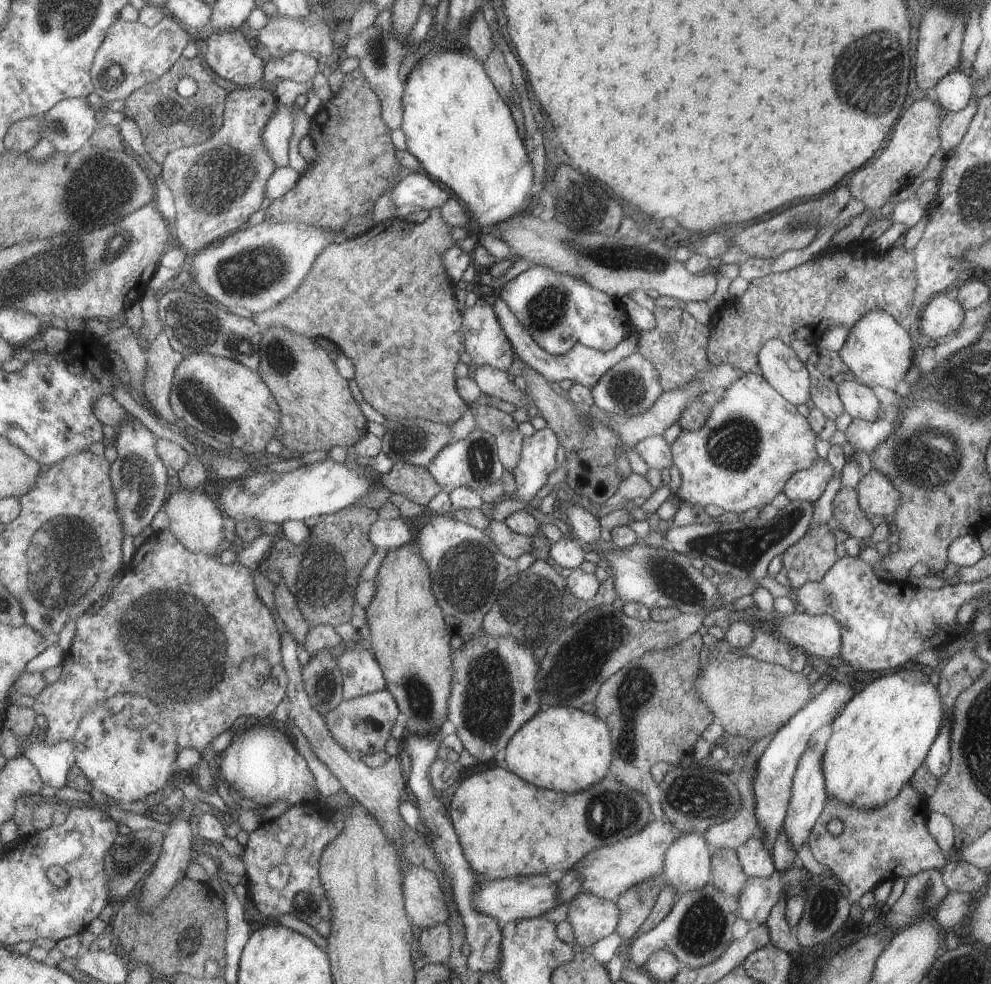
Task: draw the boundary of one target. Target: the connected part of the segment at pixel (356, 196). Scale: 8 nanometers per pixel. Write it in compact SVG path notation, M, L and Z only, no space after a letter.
M359 68L345 76L341 94L323 106L309 128L319 160L309 164L309 170L289 194L265 210L267 222L311 224L337 232L341 232L351 218L371 222L375 202L383 194L391 194L407 172L401 160L395 160L391 128L383 118L383 100Z

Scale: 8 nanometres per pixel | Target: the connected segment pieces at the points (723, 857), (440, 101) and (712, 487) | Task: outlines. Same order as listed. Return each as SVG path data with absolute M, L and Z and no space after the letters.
M719 848L713 854L713 884L725 894L733 896L733 900L741 894L743 884L747 882L747 874L743 872L737 852Z
M437 52L435 58L421 60L405 82L405 122L403 132L407 150L423 164L425 172L445 184L467 206L469 216L479 224L481 234L493 232L501 224L523 216L531 210L529 198L535 184L535 170L529 152L521 140L511 108L503 100L499 88L487 74L487 68L477 58L465 52Z
M747 374L747 376L743 376L741 380L737 380L733 386L729 386L729 388L723 392L723 400L719 400L719 402L713 406L713 414L711 414L711 418L707 420L707 424L705 424L701 430L697 430L697 432L683 430L683 432L677 436L677 440L671 444L673 456L675 456L675 466L681 470L681 484L679 484L677 492L675 492L675 496L677 496L683 504L689 502L689 504L703 506L703 508L709 506L709 504L713 504L713 506L719 506L723 512L735 512L735 514L741 514L741 512L745 512L745 510L751 508L751 506L753 506L753 508L755 508L755 506L759 506L759 508L767 506L767 502L771 502L771 498L773 498L775 494L779 494L781 488L785 488L787 480L789 480L795 472L805 470L805 468L811 468L811 464L815 464L815 460L817 460L815 448L813 448L815 436L813 436L813 432L811 432L813 428L809 428L809 426L811 426L809 420L805 420L801 414L797 414L797 412L795 412L795 406L791 406L791 402L787 402L775 388L771 388L771 384L765 382L763 376L759 376L759 374Z

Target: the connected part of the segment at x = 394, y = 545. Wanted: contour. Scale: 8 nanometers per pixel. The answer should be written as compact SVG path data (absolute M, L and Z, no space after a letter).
M403 516L399 520L379 520L371 528L371 540L379 550L387 550L389 554L407 546L413 538L413 532L409 528L409 520Z

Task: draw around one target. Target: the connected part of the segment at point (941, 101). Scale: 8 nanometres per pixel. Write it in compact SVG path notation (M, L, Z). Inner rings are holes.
M959 70L949 72L939 84L935 84L935 88L931 88L931 94L943 112L961 112L973 96L971 78L965 78Z

